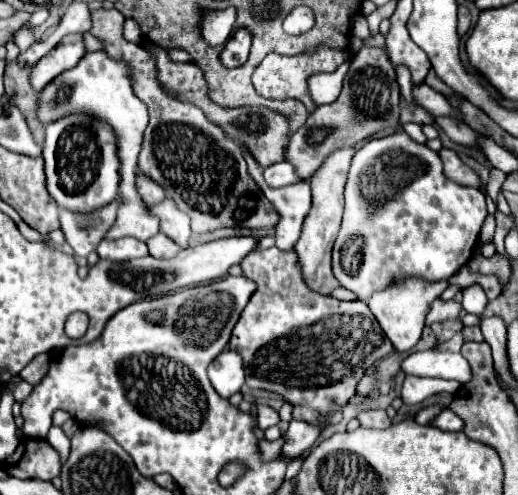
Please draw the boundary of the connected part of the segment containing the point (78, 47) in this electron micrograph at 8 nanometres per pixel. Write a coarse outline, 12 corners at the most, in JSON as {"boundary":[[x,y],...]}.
{"boundary":[[82,34],[64,36],[34,66],[30,84],[42,92],[84,54]]}

